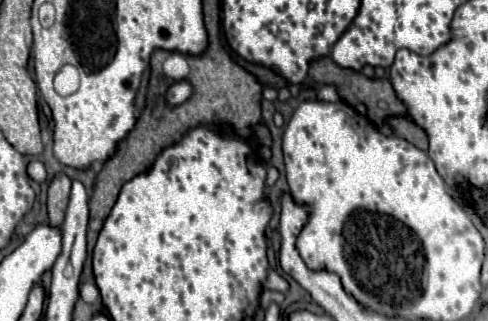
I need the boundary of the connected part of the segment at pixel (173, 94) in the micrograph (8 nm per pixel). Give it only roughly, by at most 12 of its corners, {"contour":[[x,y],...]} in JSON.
{"contour":[[188,80],[174,82],[170,87],[170,105],[188,100],[192,84]]}

